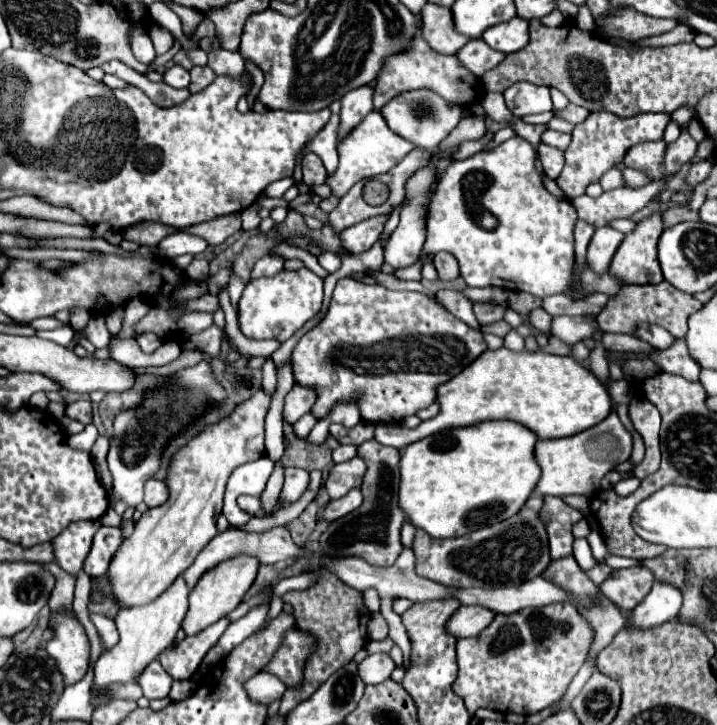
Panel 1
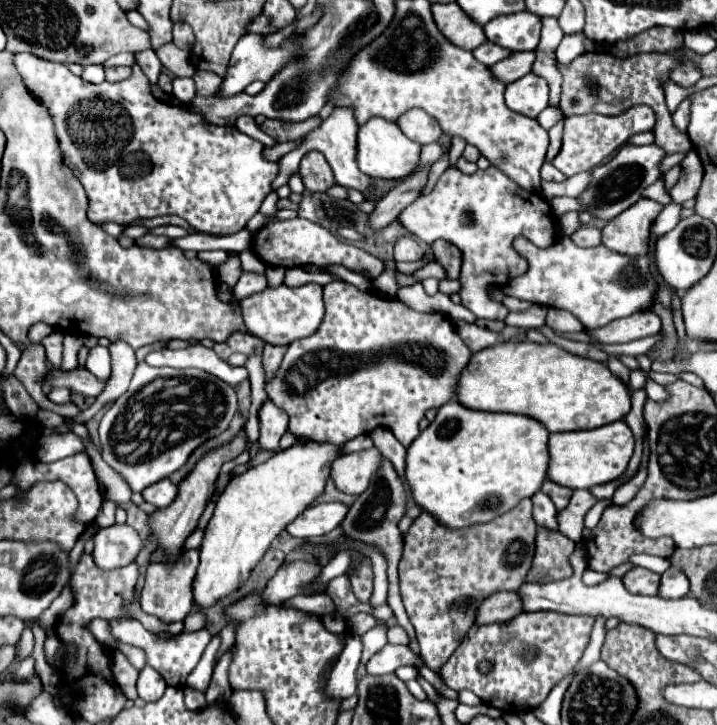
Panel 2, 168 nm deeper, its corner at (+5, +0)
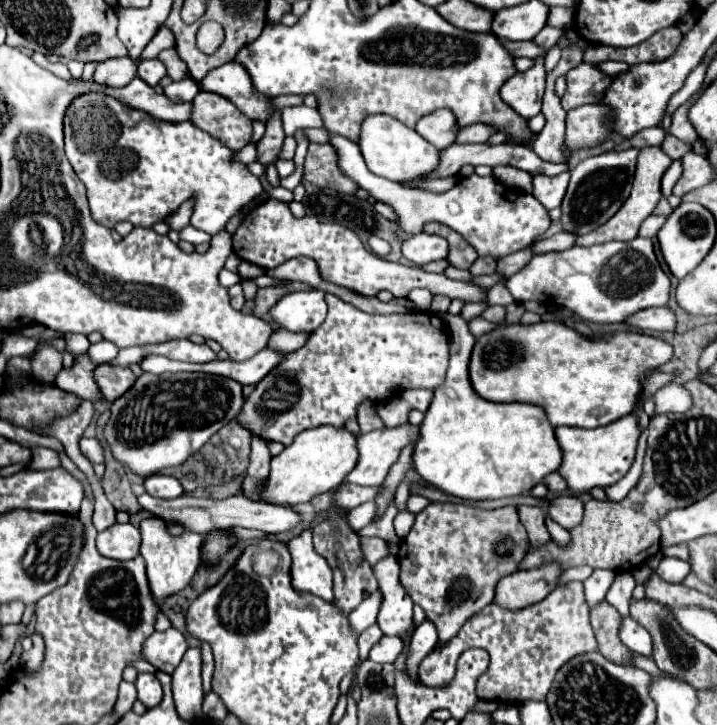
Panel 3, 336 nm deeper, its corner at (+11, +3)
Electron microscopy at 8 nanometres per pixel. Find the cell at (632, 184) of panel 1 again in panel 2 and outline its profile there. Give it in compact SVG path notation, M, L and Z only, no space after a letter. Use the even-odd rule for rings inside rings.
M656 143L642 145L642 147L638 147L638 145L622 147L610 161L606 161L604 165L600 165L592 171L592 183L586 189L586 193L580 195L580 201L584 203L586 211L592 217L614 219L618 213L632 207L640 199L640 193L662 177L660 163L664 157L666 157L666 151L662 147L658 147Z

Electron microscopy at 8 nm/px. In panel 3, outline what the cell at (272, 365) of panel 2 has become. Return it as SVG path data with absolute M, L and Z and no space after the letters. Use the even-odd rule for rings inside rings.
M280 330L274 332L270 336L268 346L276 346L276 350L286 350L286 352L294 352L298 348L302 348L308 342L310 332L290 332L290 330Z

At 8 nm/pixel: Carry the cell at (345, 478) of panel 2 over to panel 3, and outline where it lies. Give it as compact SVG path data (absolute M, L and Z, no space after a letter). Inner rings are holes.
M410 422L394 428L380 428L358 436L360 464L346 478L360 486L380 486L390 472L390 466L398 460L400 452L408 444L416 444L420 438L420 426Z

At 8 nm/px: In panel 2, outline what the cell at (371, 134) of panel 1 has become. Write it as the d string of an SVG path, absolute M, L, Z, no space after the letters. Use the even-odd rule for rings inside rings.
M374 117L370 121L366 121L360 129L358 129L358 147L356 147L356 161L358 161L358 169L364 171L378 171L378 173L366 173L370 177L382 177L382 179L400 179L406 177L418 163L418 155L420 155L420 145L410 141L396 123L386 121L382 117Z

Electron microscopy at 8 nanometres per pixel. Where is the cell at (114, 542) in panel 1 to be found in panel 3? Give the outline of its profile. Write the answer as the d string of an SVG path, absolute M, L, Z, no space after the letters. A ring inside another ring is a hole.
M114 524L98 534L96 548L106 558L132 560L140 554L140 530L134 524Z

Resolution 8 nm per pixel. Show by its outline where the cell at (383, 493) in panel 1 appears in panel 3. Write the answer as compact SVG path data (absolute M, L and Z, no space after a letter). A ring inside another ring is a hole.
M403 511L396 515L393 524L397 536L404 538L411 530L415 521L415 514Z

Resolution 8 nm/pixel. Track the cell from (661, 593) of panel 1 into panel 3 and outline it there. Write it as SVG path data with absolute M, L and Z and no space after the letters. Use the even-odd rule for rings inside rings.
M664 556L656 568L656 574L666 580L666 582L672 582L672 584L680 584L686 574L690 572L690 564L680 560L680 558L670 558L670 556Z

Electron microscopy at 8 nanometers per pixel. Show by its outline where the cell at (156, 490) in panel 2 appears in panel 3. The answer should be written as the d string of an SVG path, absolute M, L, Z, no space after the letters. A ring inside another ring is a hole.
M150 476L144 482L146 492L156 498L178 498L184 494L182 484L174 476Z

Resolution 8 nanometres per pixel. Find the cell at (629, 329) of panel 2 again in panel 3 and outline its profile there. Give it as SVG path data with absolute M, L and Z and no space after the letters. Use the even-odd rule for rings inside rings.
M668 306L664 308L648 308L640 310L640 314L634 314L626 320L628 324L640 328L640 330L656 330L656 332L676 332L676 314Z

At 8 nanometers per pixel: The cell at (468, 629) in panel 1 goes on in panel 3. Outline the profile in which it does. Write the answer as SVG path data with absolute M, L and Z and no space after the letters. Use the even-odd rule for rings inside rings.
M544 562L544 566L540 564L538 568L510 574L508 578L498 582L494 602L508 610L526 608L544 600L544 596L548 596L556 588L560 576L560 562Z

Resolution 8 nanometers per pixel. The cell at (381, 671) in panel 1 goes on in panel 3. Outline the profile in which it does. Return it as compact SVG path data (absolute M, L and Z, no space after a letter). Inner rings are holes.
M382 636L380 642L370 650L372 662L394 662L402 652L402 642L398 636Z

